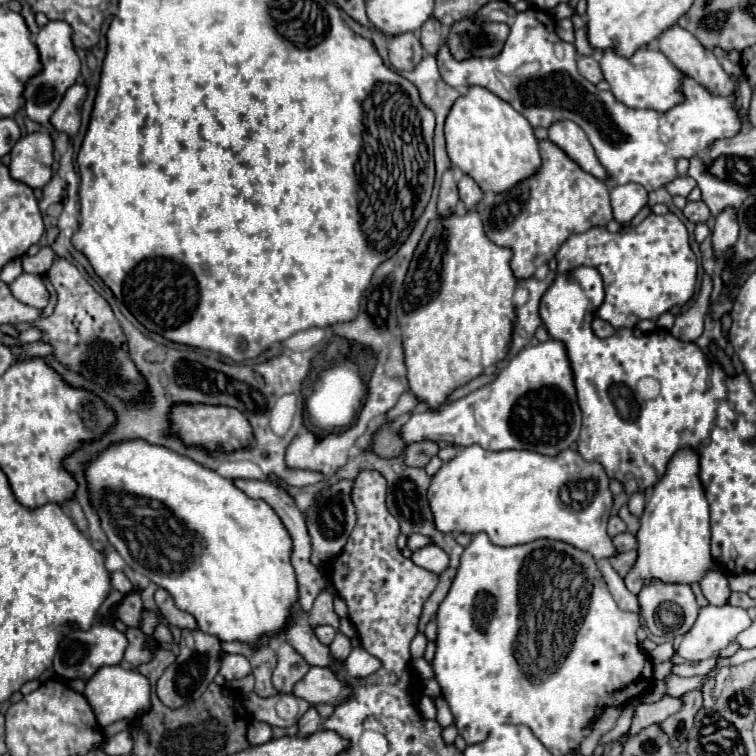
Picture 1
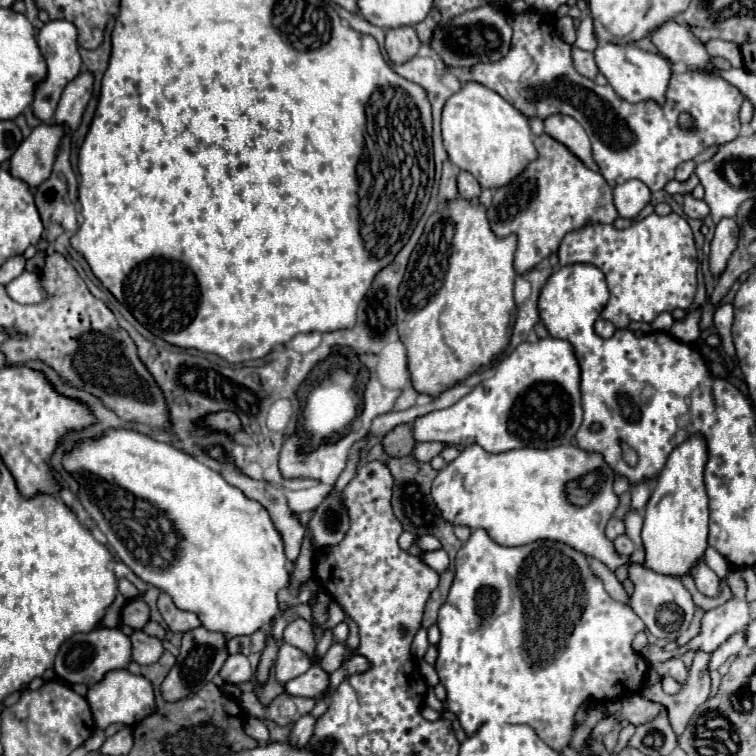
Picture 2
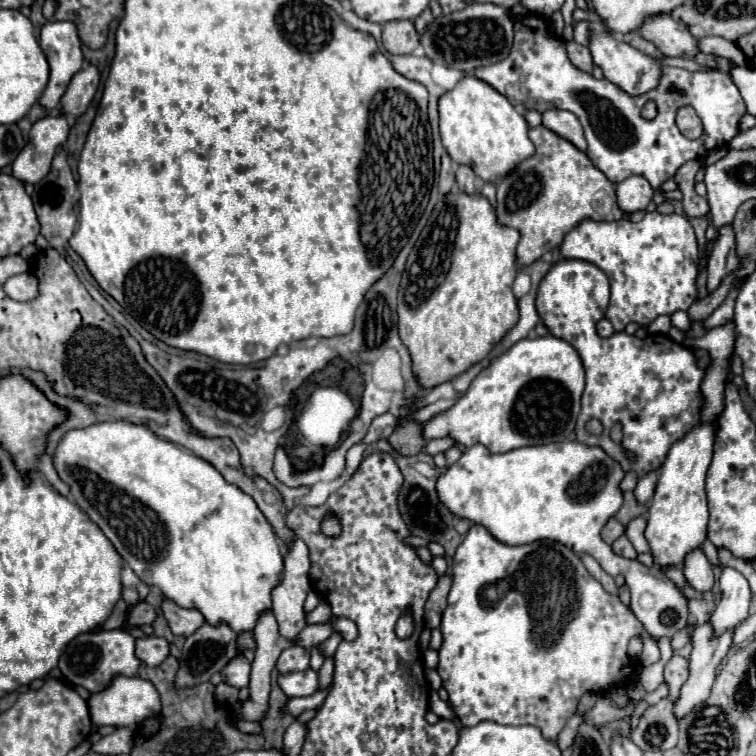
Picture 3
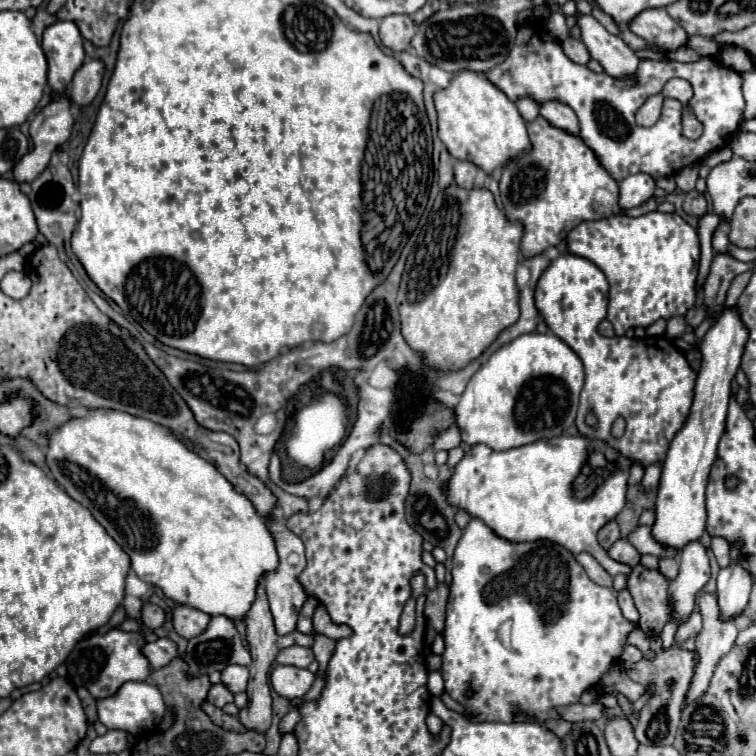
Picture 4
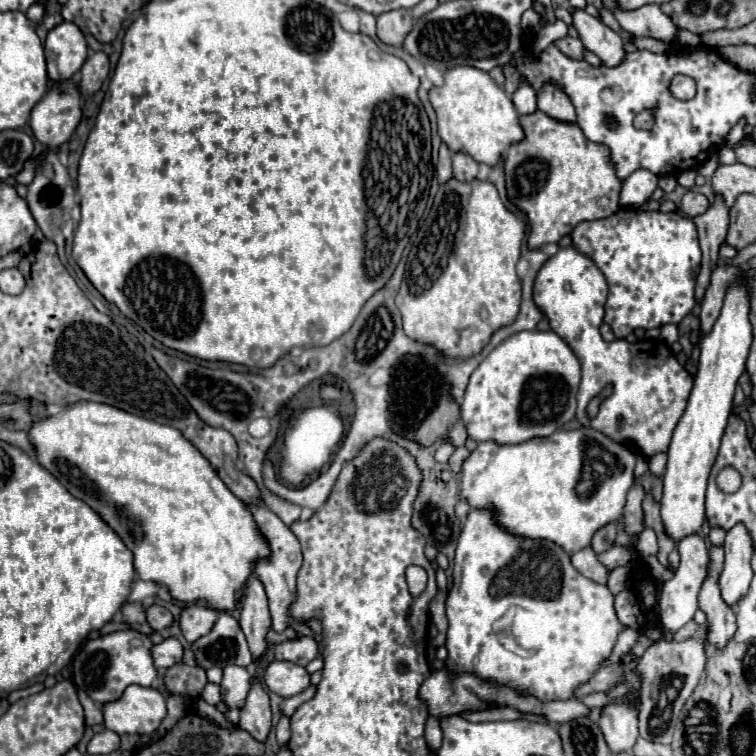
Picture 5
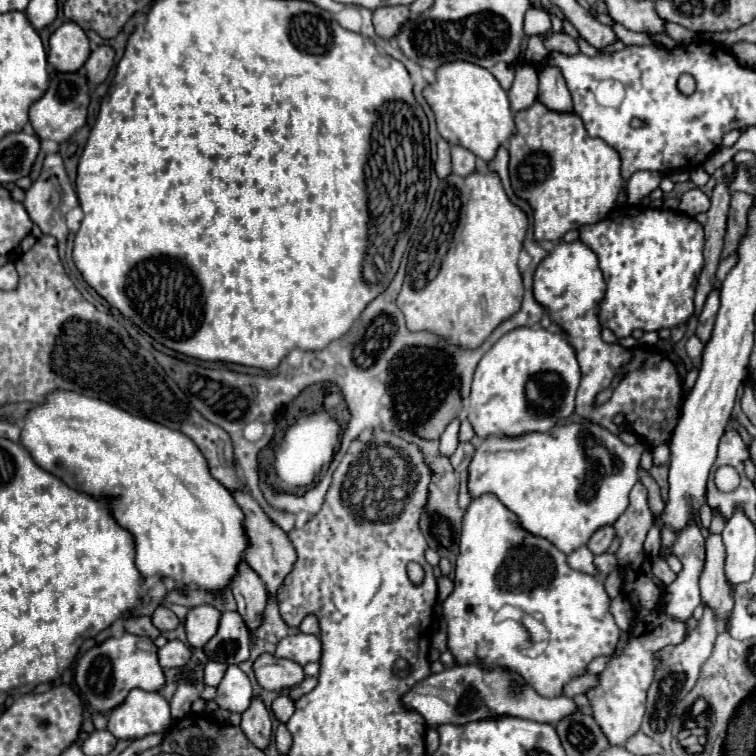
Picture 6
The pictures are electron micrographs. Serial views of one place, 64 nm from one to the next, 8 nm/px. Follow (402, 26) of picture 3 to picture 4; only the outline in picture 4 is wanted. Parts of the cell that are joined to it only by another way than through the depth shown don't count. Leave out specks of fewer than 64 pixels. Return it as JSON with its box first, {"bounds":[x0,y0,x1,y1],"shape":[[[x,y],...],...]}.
{"bounds":[380,16,416,52],"shape":[[[386,16],[380,22],[380,40],[386,48],[394,52],[404,52],[412,48],[412,38],[416,34],[416,24],[410,16]]]}

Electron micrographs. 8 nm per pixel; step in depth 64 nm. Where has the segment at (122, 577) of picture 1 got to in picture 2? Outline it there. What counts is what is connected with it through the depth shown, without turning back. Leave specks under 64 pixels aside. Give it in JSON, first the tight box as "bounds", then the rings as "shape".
{"bounds":[118,578,138,600],"shape":[[[118,578],[118,592],[120,592],[126,600],[138,596],[138,590],[136,590],[134,584],[130,584],[126,578]]]}

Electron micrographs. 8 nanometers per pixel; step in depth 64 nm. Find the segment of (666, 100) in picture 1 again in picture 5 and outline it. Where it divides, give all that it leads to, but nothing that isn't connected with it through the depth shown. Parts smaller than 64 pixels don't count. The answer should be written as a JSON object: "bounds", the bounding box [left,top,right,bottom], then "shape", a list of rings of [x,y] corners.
{"bounds":[574,10,626,68],"shape":[[[576,10],[574,28],[578,30],[586,50],[594,52],[608,68],[616,68],[626,58],[622,38],[608,26],[604,26],[598,18],[592,18],[584,10]]]}

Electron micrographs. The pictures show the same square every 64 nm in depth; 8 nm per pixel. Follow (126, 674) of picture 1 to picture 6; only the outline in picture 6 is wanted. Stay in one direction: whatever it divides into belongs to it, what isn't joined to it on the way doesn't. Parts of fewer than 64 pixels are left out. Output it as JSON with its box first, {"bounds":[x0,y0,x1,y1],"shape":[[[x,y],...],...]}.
{"bounds":[108,688,170,738],"shape":[[[134,688],[124,704],[108,712],[108,730],[116,738],[142,738],[150,732],[164,732],[170,726],[168,702],[158,692]]]}

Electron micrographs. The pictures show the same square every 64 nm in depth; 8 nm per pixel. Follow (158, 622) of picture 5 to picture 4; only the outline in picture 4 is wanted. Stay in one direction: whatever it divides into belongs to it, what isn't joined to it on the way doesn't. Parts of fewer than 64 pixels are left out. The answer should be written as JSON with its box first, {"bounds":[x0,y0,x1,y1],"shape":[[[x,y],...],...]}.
{"bounds":[140,602,166,630],"shape":[[[146,602],[146,604],[142,606],[140,618],[142,618],[142,624],[144,624],[146,628],[152,628],[152,630],[154,630],[154,628],[162,626],[162,622],[164,622],[166,614],[164,614],[164,610],[162,610],[162,608],[158,608],[158,606],[154,606],[154,604]]]}

